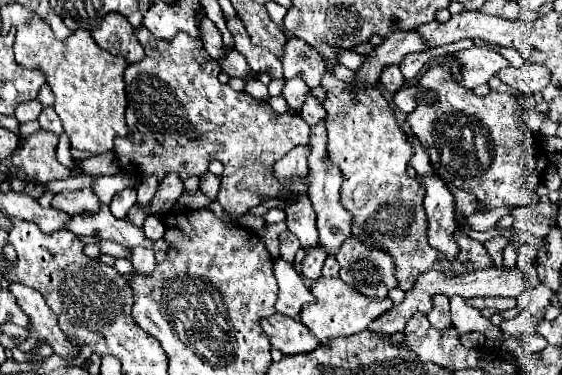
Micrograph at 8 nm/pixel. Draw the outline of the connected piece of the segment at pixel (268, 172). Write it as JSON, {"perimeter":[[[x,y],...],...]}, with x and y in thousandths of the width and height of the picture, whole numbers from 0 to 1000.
{"perimeter":[[[247,69],[247,75],[240,80],[240,96],[247,101],[251,123],[258,128],[258,155],[254,155],[251,165],[230,171],[226,187],[222,187],[222,224],[226,224],[222,240],[226,240],[226,267],[230,267],[230,277],[226,277],[226,336],[233,341],[233,357],[226,357],[226,363],[219,363],[219,368],[205,368],[205,395],[201,395],[201,400],[205,400],[205,416],[208,416],[208,427],[212,427],[215,453],[237,459],[237,464],[247,464],[247,469],[254,469],[254,464],[276,464],[283,480],[290,480],[294,464],[311,459],[311,464],[319,464],[319,469],[329,480],[329,475],[336,475],[336,469],[361,469],[361,464],[368,459],[372,432],[375,432],[375,427],[390,427],[390,432],[400,443],[400,453],[397,453],[397,464],[393,464],[393,501],[390,501],[386,533],[390,533],[390,544],[397,549],[397,560],[400,560],[404,571],[411,571],[411,576],[432,576],[443,555],[461,549],[461,544],[472,539],[472,533],[496,528],[496,523],[500,523],[500,501],[507,501],[507,491],[496,491],[496,480],[489,480],[489,469],[486,469],[486,437],[489,437],[489,427],[504,421],[504,411],[511,411],[518,395],[525,395],[525,389],[543,389],[543,384],[550,379],[550,347],[553,347],[550,331],[546,331],[532,304],[493,304],[493,299],[479,283],[475,267],[457,267],[457,261],[443,256],[440,245],[418,245],[411,229],[393,224],[393,219],[386,213],[386,203],[390,203],[390,165],[368,144],[368,133],[361,128],[361,112],[358,112],[358,107],[347,107],[347,101],[333,96],[329,85],[319,85],[308,107],[283,107],[283,101],[269,96],[269,85],[265,85],[262,75],[254,75],[254,69]]]}

